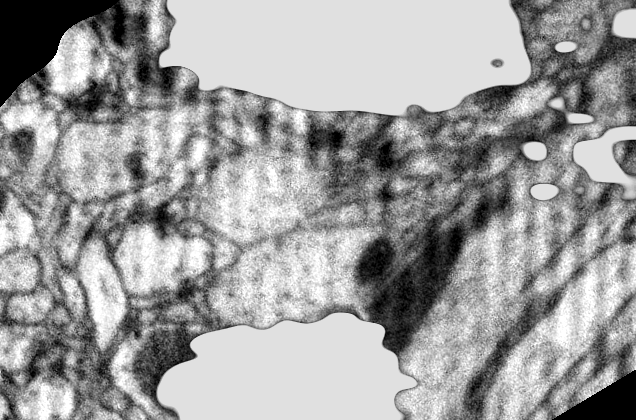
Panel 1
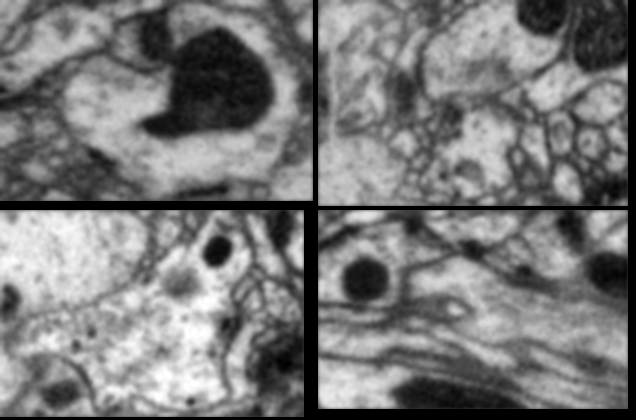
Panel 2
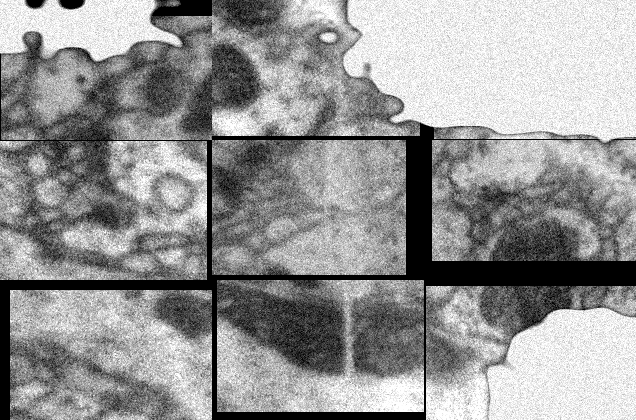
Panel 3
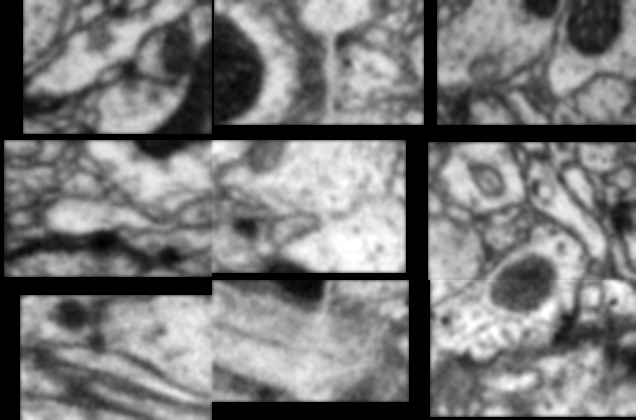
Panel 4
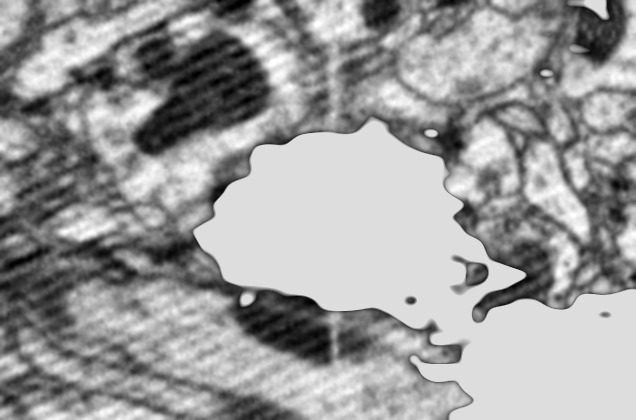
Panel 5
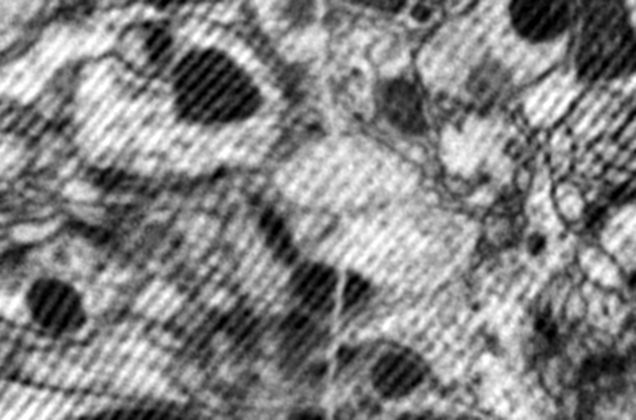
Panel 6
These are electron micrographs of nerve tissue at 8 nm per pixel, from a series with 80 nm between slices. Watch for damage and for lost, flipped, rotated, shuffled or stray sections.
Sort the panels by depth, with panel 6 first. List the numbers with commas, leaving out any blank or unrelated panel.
6, 2, 4, 5, 1, 3

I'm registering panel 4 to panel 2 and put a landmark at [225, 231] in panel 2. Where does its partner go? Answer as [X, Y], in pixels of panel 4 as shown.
[558, 236]

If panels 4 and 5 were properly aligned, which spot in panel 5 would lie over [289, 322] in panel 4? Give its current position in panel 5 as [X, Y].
[301, 337]

